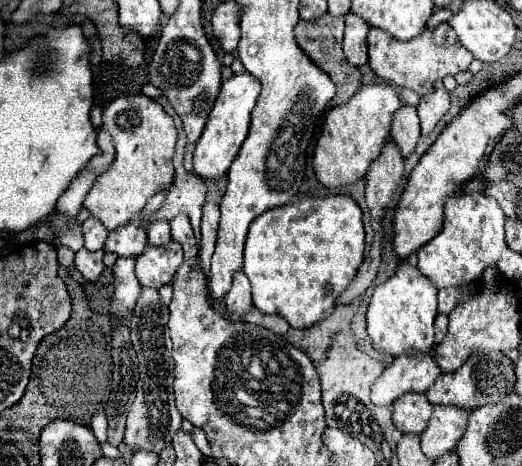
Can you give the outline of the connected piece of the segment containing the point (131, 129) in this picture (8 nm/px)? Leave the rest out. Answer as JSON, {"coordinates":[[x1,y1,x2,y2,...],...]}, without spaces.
{"coordinates":[[144,94,120,96,110,102,104,110,104,128,108,128,112,134,116,160,104,174,96,178,84,200,84,206,92,216,100,218,108,230,116,230,140,216,150,198,154,198,158,192,166,192,172,186,176,128,164,108]]}

